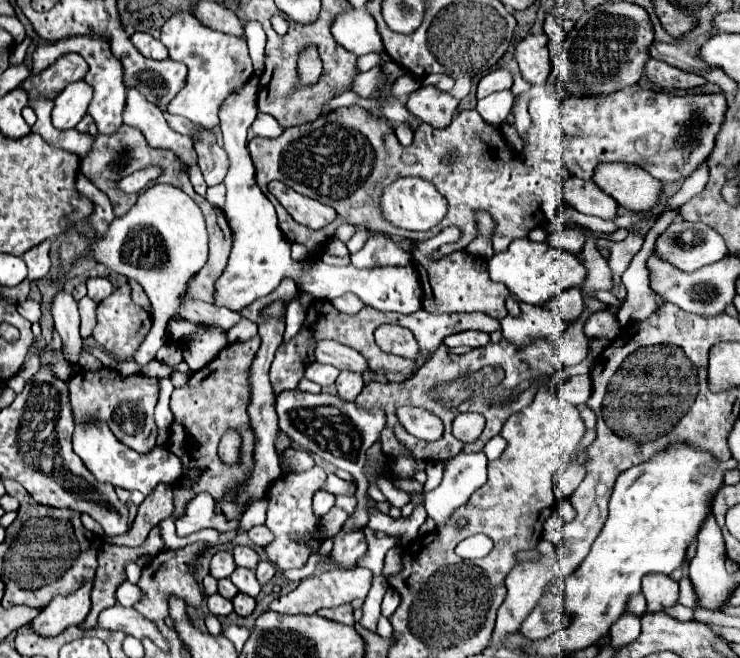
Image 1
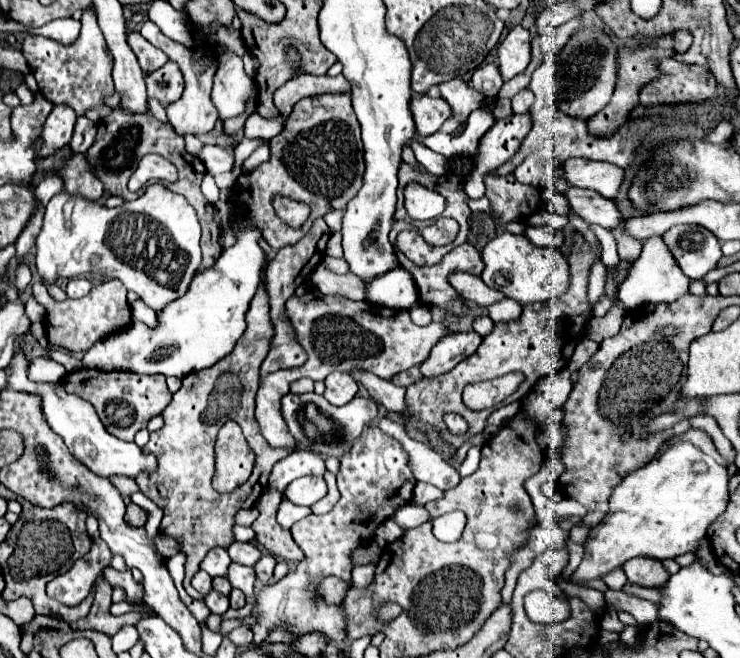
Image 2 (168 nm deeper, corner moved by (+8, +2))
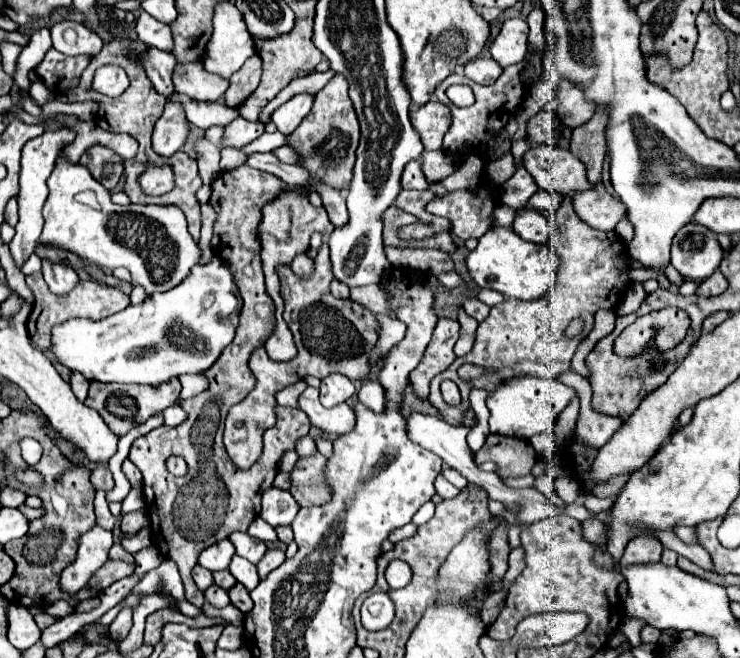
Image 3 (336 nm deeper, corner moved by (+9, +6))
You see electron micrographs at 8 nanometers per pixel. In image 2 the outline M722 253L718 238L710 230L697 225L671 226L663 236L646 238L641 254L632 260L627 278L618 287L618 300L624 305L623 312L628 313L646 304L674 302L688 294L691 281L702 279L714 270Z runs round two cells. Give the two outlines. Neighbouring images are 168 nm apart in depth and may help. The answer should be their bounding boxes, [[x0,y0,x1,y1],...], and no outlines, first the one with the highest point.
[[662,226,723,281],[618,236,690,313]]

